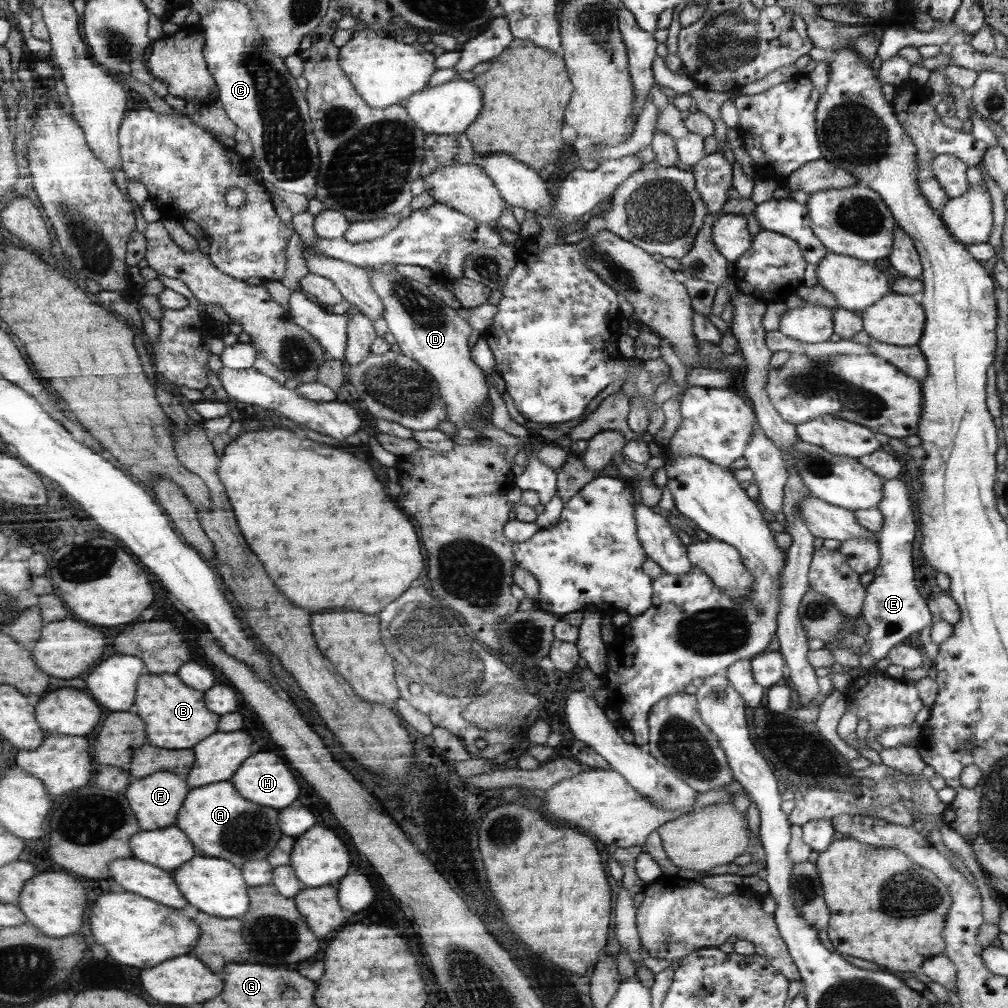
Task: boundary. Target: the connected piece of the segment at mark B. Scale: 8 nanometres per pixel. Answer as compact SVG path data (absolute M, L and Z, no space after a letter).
M164 673L160 676L156 674L142 675L138 682L138 714L150 724L150 744L158 744L160 748L192 748L198 744L198 740L208 738L210 734L218 732L218 720L220 716L210 712L204 704L204 694L200 690L190 688L185 682L182 682L176 674Z

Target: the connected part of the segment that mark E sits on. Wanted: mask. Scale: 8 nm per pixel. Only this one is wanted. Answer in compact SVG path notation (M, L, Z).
M899 477L884 481L882 501L878 511L884 515L884 525L878 531L880 561L874 569L874 580L868 588L863 612L868 628L866 648L858 653L860 667L872 667L874 662L886 658L894 646L904 639L931 626L933 610L916 589L912 543L916 540L916 516L910 490Z

